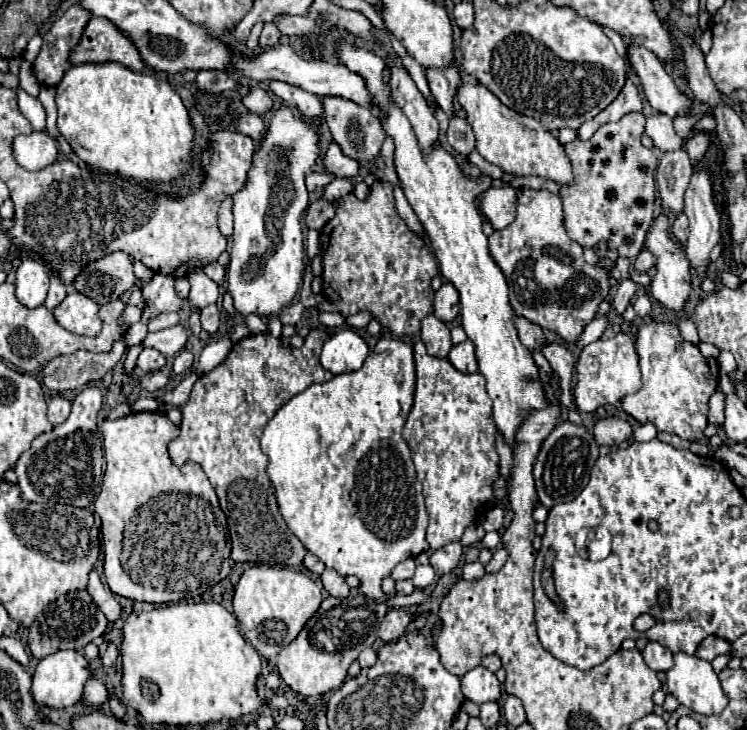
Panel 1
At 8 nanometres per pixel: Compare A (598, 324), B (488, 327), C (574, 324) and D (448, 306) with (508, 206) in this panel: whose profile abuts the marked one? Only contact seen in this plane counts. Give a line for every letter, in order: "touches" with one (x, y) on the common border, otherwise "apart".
A: apart
B: touches (479, 209)
C: touches (515, 212)
D: apart

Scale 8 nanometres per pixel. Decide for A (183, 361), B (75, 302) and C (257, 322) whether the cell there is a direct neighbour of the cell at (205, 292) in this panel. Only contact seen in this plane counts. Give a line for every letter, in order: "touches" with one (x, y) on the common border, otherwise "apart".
A: apart
B: apart
C: apart

